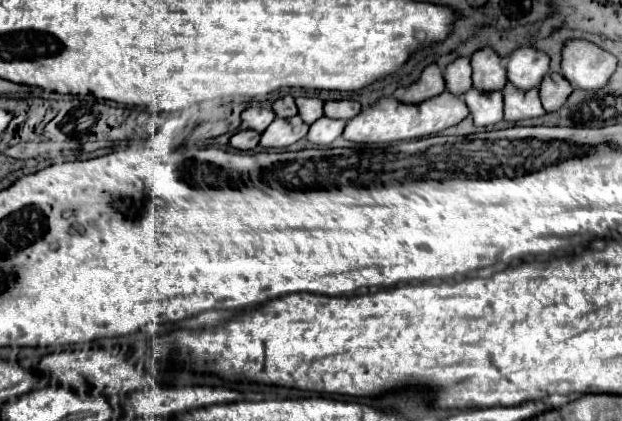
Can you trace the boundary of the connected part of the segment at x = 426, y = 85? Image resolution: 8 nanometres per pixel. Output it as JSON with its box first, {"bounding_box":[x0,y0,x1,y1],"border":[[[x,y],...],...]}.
{"bounding_box":[393,63,445,103],"border":[[[431,63],[421,71],[417,83],[413,83],[409,87],[399,87],[393,95],[403,103],[421,103],[443,91],[445,91],[443,69],[439,69],[435,63]]]}

